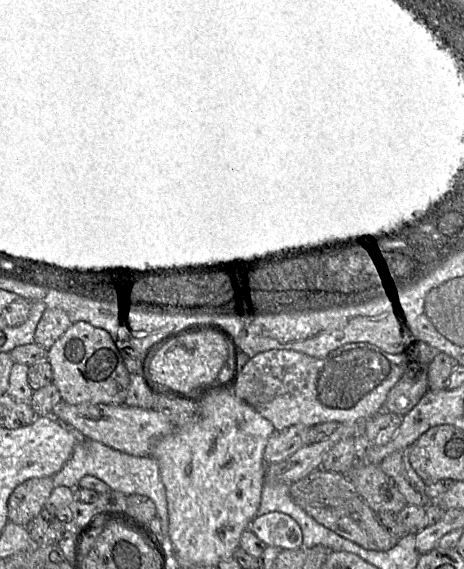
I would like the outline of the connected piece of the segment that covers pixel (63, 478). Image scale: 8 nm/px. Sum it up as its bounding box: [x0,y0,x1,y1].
[52,436,168,536]

